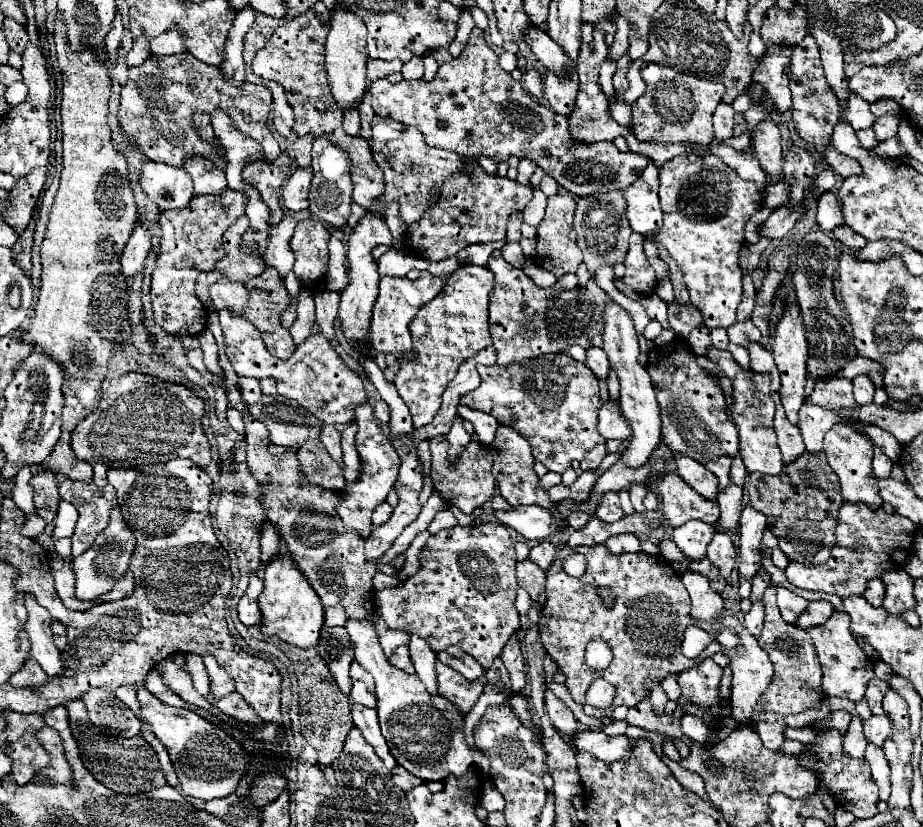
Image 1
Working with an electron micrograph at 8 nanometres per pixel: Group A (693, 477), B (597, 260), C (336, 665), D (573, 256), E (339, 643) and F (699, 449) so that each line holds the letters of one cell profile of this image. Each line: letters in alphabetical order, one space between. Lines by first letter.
A
B
C E
D
F

